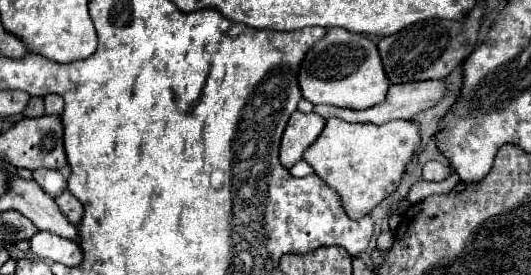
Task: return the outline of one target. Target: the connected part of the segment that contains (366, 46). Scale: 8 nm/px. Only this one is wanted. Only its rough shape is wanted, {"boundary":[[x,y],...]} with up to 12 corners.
{"boundary":[[328,29],[300,67],[314,105],[362,111],[386,99],[376,45]]}

